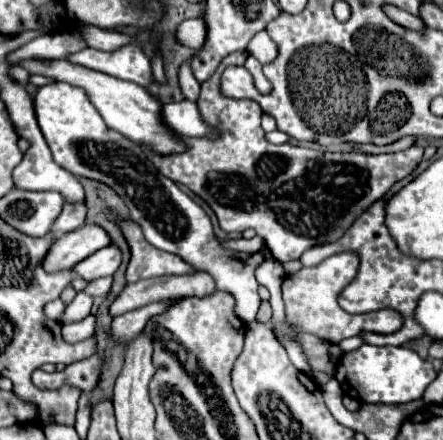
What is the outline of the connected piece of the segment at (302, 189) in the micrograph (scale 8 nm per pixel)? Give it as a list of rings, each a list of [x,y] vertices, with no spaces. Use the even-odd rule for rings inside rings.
[[[247,50],[229,54],[219,64],[217,72],[201,84],[197,106],[199,106],[203,120],[221,130],[219,140],[185,138],[189,150],[183,154],[171,154],[171,156],[157,156],[157,154],[151,154],[147,148],[143,150],[147,152],[147,156],[151,158],[151,162],[161,174],[169,176],[173,182],[185,184],[215,210],[223,232],[243,232],[247,228],[253,228],[265,240],[265,244],[269,244],[269,250],[273,252],[275,260],[289,262],[289,260],[301,258],[301,254],[307,248],[339,240],[361,212],[365,212],[373,202],[383,198],[385,192],[395,182],[403,180],[419,166],[419,162],[423,160],[423,146],[415,144],[407,148],[405,152],[397,152],[397,154],[363,154],[363,152],[321,152],[321,150],[311,150],[311,148],[291,146],[291,144],[283,144],[283,146],[269,144],[261,128],[263,112],[259,104],[251,100],[229,100],[219,94],[219,78],[223,70],[231,64],[237,64],[237,66],[245,64],[247,56],[249,56]],[[273,192],[277,192],[277,212],[265,200]]]

